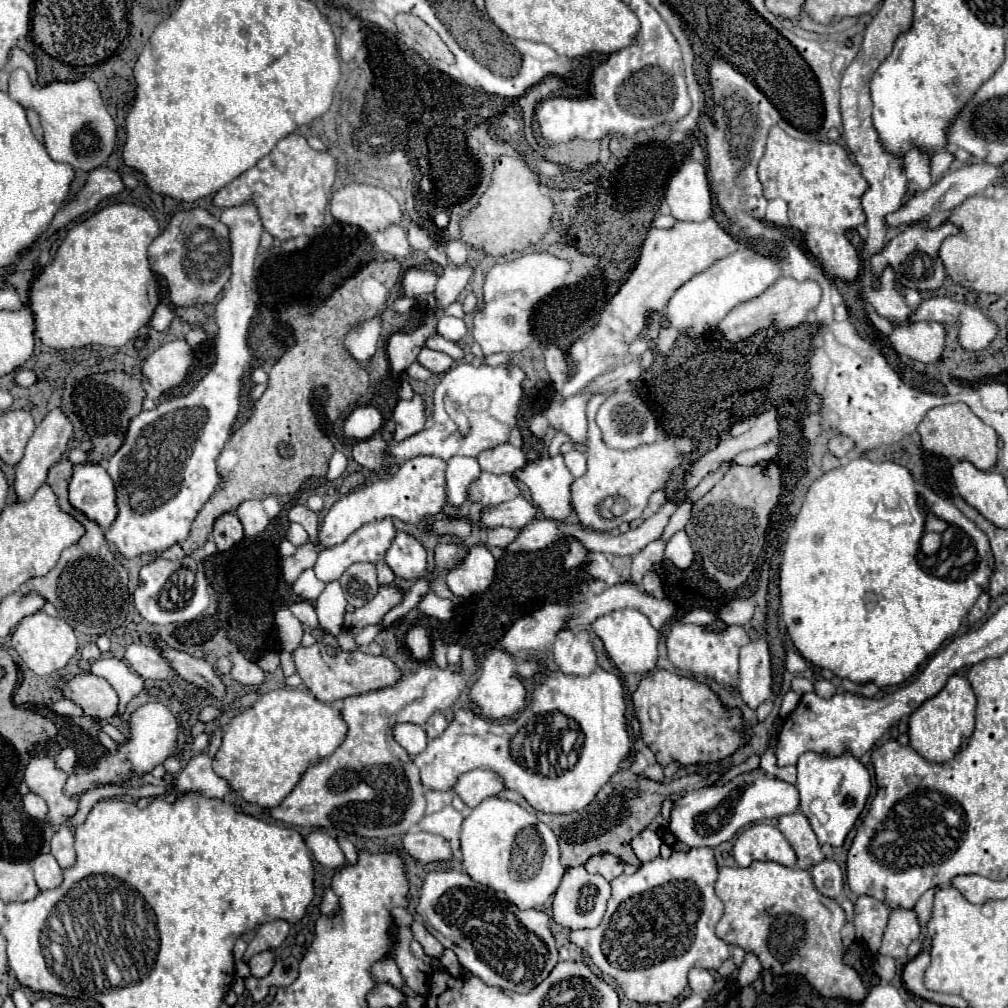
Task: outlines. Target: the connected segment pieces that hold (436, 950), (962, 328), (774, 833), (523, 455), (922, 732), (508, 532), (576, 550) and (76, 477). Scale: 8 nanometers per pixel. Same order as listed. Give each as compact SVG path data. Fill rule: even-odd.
M415 919L415 921L411 923L411 929L413 929L415 939L423 945L425 955L431 957L431 959L441 959L441 955L443 955L443 945L423 927L423 923L421 923L419 919Z
M949 297L925 299L911 317L911 323L915 321L959 323L957 341L963 349L973 353L987 349L997 337L997 325L979 307Z
M755 823L747 827L733 845L733 859L739 867L749 867L753 859L775 861L785 867L795 867L795 851L783 833L767 823Z
M503 443L495 449L483 451L477 457L477 461L479 461L483 471L503 475L503 473L515 473L517 469L523 469L529 461L533 461L537 457L539 457L539 453L535 449L521 451L521 449L513 447L511 443Z
M953 675L947 685L931 699L927 699L909 717L911 747L931 763L945 763L961 749L965 739L975 729L975 693L963 675Z
M495 527L495 529L485 529L487 539L485 545L487 547L497 547L497 549L505 549L511 541L515 541L515 537L519 535L519 531L515 529L507 529L507 527Z
M573 541L573 543L571 543L569 553L567 553L567 555L565 555L565 559L563 559L563 569L575 569L575 567L579 567L579 565L583 563L585 555L587 555L585 547L581 547L581 543Z
M75 465L69 501L103 529L109 529L115 521L115 483L101 465Z

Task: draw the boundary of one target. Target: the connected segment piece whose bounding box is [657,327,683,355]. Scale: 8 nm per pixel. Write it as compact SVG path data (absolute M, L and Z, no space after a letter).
M665 327L665 329L661 331L659 339L657 339L657 353L659 353L659 355L667 355L667 353L669 353L667 345L671 347L679 335L683 335L683 333L677 331L675 327Z

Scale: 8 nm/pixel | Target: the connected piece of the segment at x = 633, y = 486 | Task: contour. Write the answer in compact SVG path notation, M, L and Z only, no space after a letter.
M597 395L589 401L587 417L589 417L589 431L587 431L587 473L571 485L571 503L579 515L579 521L587 529L595 531L611 531L621 523L631 523L639 519L643 509L647 507L649 497L655 491L665 489L671 473L687 459L699 443L687 435L673 435L659 443L641 445L631 451L609 449L601 441L601 431L595 425L595 413L607 395Z

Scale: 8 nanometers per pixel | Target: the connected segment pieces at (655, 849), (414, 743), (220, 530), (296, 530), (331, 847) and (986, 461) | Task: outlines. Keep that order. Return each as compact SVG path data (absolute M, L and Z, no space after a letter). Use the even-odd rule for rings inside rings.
M645 829L645 831L641 831L639 835L635 835L635 837L633 837L631 847L633 847L633 851L635 851L637 859L639 859L641 863L647 863L647 861L651 861L651 859L659 857L661 839L659 839L659 835L657 835L655 831Z
M403 723L403 725L397 725L393 729L393 735L395 735L395 741L407 749L407 753L411 757L423 753L423 749L427 747L427 735L425 735L425 729L419 727L419 725L411 725L411 723Z
M225 513L215 521L213 527L213 541L219 551L231 549L235 543L243 539L243 525L235 513Z
M290 523L286 538L296 547L302 546L308 542L307 532L299 523Z
M315 831L309 837L305 837L305 841L307 841L309 849L313 851L315 859L323 867L339 869L339 867L345 865L345 855L343 855L343 851L339 849L339 845L337 845L337 841L333 837L329 837L329 835L321 833L321 831Z
M951 403L931 409L917 431L921 435L923 449L937 457L955 457L957 461L971 461L981 471L993 469L999 461L995 429L985 425L977 415L973 415L973 411L965 403Z

